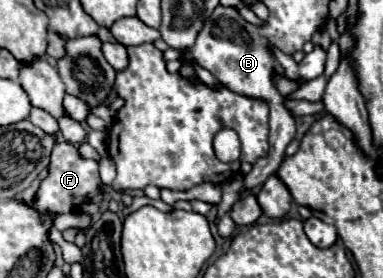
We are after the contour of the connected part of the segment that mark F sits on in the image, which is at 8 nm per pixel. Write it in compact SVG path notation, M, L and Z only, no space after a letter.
M56 142L51 153L51 165L49 165L49 175L43 179L43 183L39 185L37 193L35 193L35 205L39 211L49 211L49 213L71 213L77 211L79 205L85 199L91 199L83 211L87 215L93 215L99 205L103 195L97 191L97 187L101 185L99 179L99 163L95 159L81 159L77 147L69 142Z

